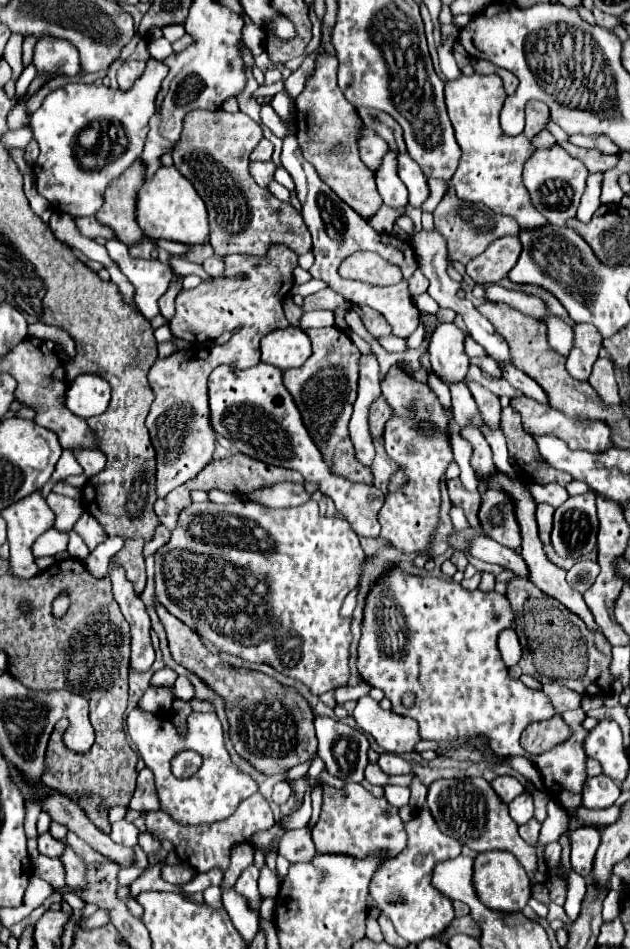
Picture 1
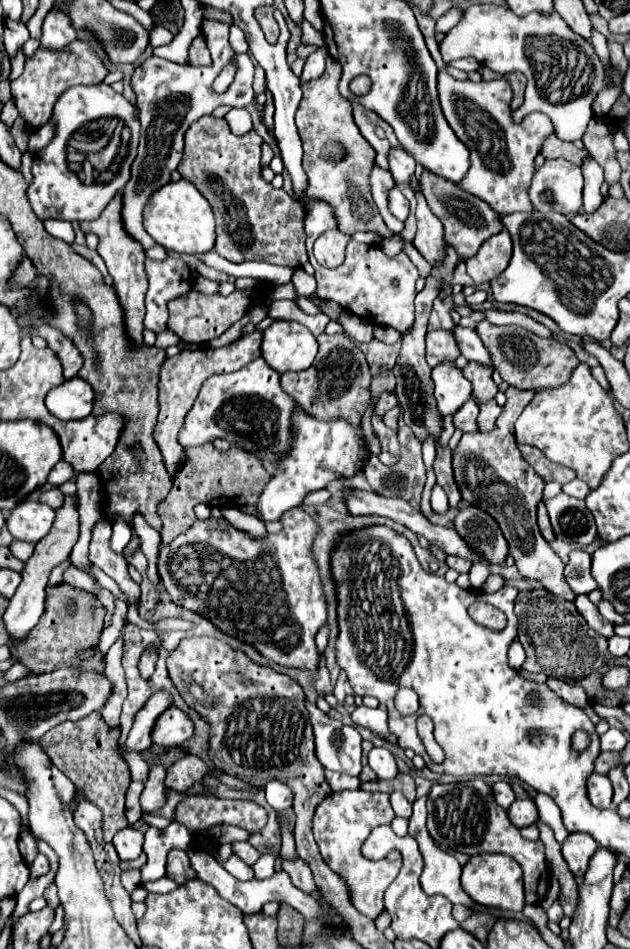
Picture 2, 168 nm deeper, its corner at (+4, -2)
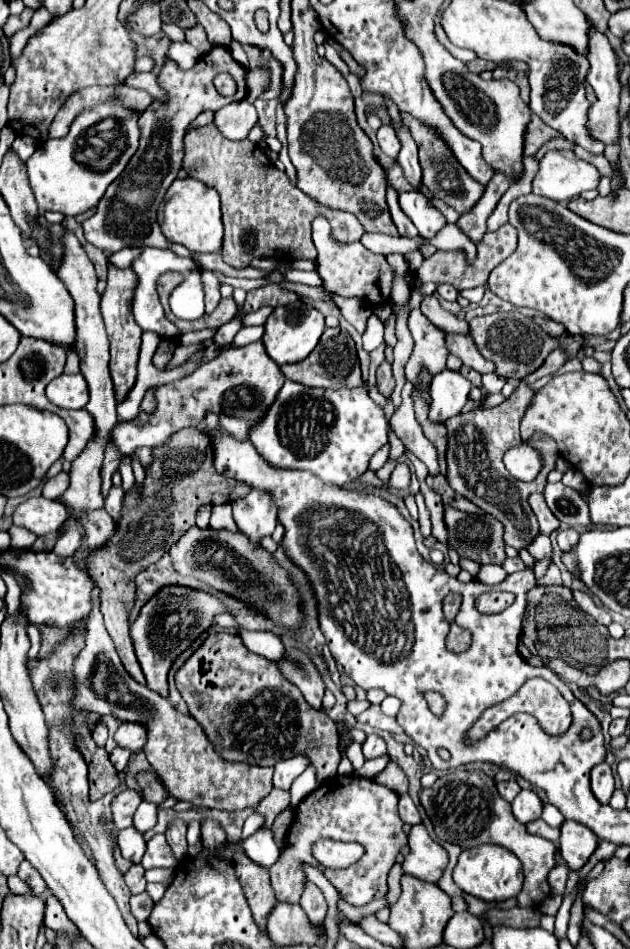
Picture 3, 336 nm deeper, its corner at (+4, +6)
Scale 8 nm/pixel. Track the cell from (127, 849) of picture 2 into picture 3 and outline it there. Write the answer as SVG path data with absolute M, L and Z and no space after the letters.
M129 826L125 830L119 830L117 832L117 844L119 844L119 850L121 850L123 858L133 860L135 864L141 862L143 852L145 852L145 838L139 830L135 830L133 826Z

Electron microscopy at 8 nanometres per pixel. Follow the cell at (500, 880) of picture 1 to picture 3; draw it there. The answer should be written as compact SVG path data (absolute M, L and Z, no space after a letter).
M483 844L461 852L459 862L453 870L453 880L463 892L475 898L481 898L485 902L503 902L503 900L515 898L517 892L521 890L523 870L521 870L521 862L507 848L495 846L495 844Z

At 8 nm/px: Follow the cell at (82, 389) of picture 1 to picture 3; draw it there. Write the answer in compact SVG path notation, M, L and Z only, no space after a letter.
M61 374L55 380L51 380L45 388L45 394L49 398L49 402L53 402L59 408L85 408L87 400L89 400L89 390L87 390L87 382L81 374L69 376L69 374Z

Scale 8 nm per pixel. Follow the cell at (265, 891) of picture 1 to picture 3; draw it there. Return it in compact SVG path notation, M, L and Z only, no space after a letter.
M257 830L253 836L249 836L245 842L241 842L243 852L259 866L271 868L275 860L279 860L279 848L273 842L271 830Z

